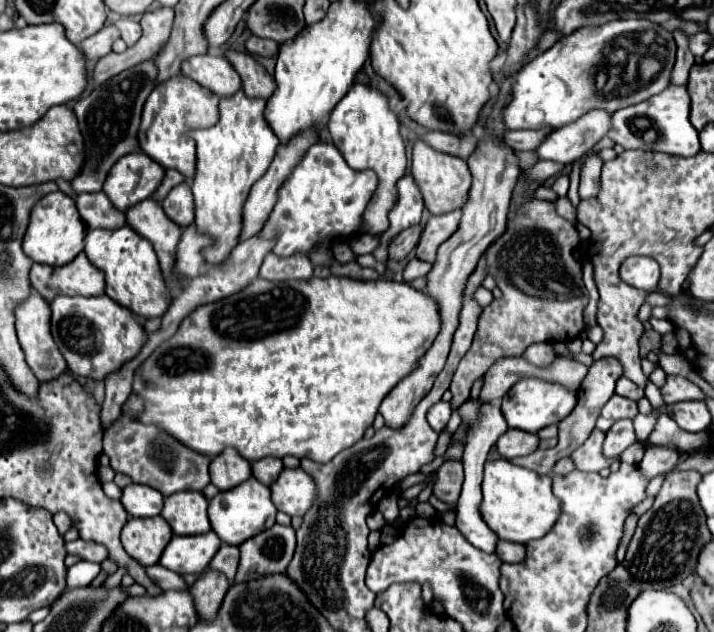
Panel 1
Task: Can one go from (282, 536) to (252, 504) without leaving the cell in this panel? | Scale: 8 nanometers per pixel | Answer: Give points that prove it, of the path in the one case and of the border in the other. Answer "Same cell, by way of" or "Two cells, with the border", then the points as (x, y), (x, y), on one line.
Two cells, with the border (239, 546), (241, 544), (244, 544), (244, 541), (247, 541), (250, 537), (255, 537), (258, 533), (264, 532), (266, 529), (273, 527), (276, 523)

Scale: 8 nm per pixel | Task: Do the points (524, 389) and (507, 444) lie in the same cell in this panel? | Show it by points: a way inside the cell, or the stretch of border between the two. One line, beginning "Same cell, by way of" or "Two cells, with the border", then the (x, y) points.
Two cells, with the border (509, 428), (521, 429), (522, 431), (527, 431), (528, 433), (537, 434)

